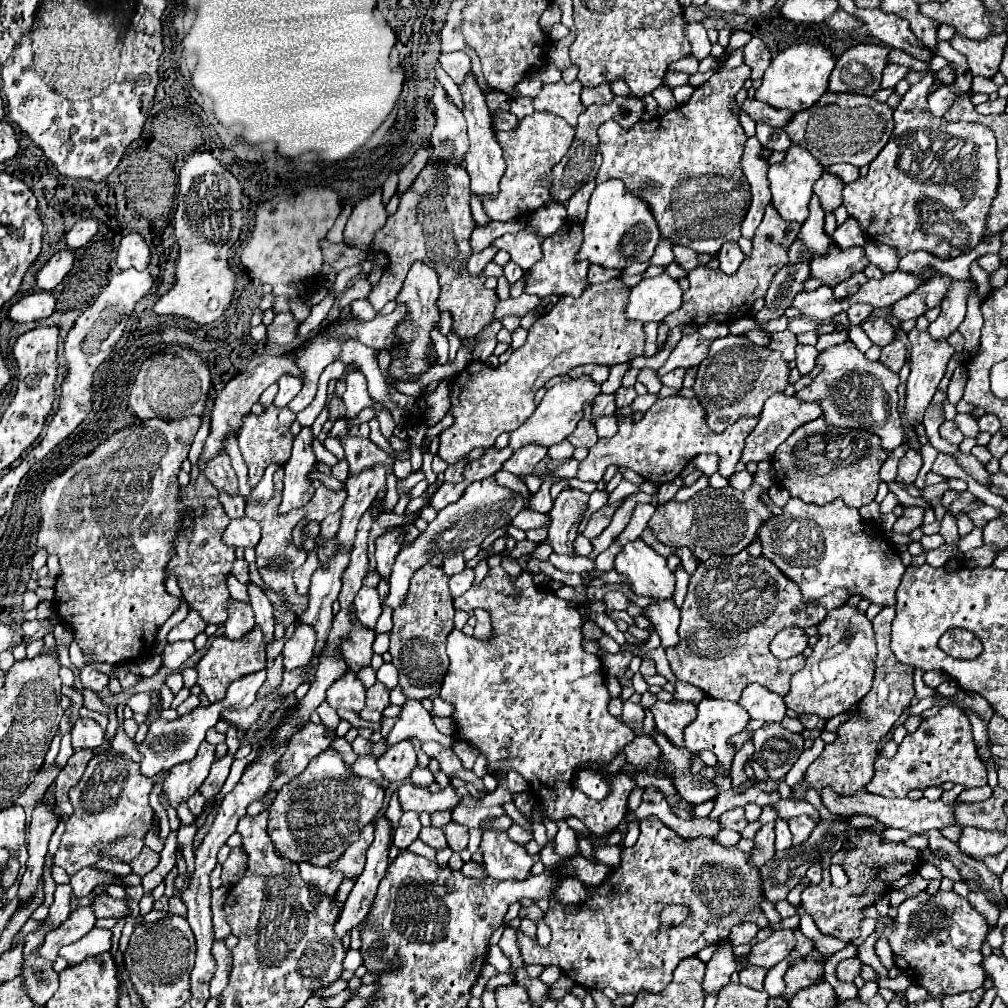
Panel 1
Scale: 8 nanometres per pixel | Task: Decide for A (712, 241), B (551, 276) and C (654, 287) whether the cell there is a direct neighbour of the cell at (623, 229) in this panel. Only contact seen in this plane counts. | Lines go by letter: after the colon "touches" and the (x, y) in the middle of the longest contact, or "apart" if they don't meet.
A: touches (637, 196)
B: touches (580, 246)
C: apart

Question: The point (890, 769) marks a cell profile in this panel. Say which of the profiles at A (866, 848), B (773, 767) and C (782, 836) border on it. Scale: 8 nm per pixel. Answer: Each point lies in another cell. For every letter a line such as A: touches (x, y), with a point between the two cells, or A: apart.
A: apart
B: apart
C: apart

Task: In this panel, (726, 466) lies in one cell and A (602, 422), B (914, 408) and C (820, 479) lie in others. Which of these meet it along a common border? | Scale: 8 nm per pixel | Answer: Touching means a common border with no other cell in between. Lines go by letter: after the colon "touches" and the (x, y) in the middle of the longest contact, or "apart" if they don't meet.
A: touches (614, 434)
B: apart
C: apart

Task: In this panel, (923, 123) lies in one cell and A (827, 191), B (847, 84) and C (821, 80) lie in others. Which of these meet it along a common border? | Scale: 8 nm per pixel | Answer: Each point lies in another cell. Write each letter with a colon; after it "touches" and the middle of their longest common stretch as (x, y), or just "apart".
A: touches (842, 193)
B: apart
C: apart

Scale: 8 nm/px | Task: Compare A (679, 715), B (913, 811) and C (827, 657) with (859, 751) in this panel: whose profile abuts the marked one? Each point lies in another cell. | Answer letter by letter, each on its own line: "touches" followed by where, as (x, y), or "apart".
A: apart
B: touches (841, 793)
C: touches (874, 662)

